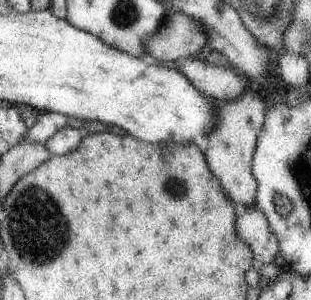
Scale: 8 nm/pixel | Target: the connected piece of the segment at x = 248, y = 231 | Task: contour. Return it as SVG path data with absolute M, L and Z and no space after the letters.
M246 207L240 216L236 217L234 230L240 242L245 242L251 250L254 265L263 265L273 263L276 254L278 254L277 239L272 235L268 227L266 216L260 210L252 207Z

